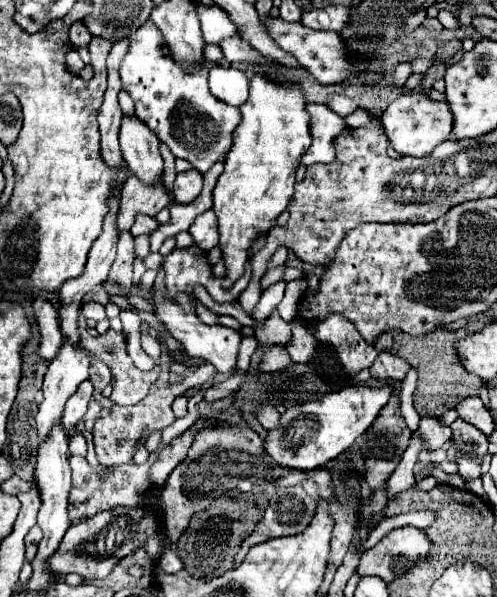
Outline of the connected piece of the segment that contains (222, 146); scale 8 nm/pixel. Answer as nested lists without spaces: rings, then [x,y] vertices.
[[[146,22],[132,34],[130,48],[120,66],[122,86],[136,104],[136,116],[168,144],[176,158],[188,160],[206,174],[232,146],[232,132],[240,122],[240,110],[214,98],[208,88],[208,72],[190,74],[178,68],[154,22]]]

